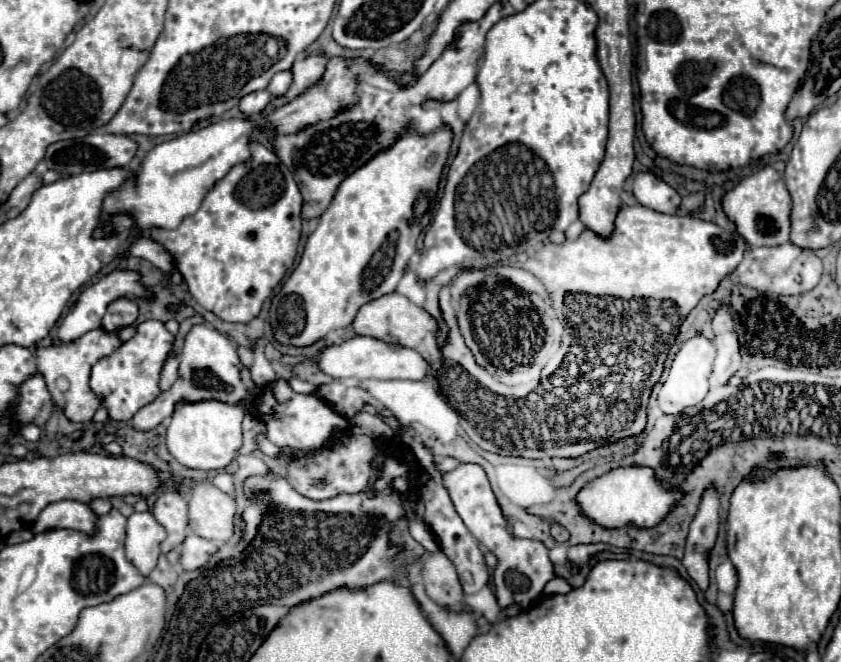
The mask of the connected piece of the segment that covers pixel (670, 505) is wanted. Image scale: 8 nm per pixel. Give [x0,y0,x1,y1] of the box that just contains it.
[575,465,685,529]

